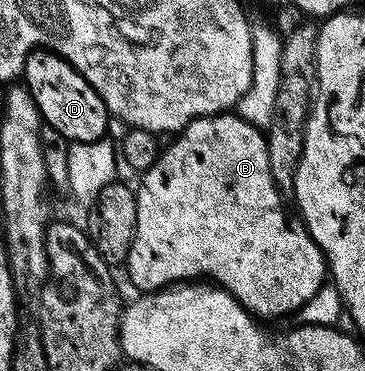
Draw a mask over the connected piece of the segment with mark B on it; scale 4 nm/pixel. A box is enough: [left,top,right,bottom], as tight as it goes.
[124,114,328,318]

